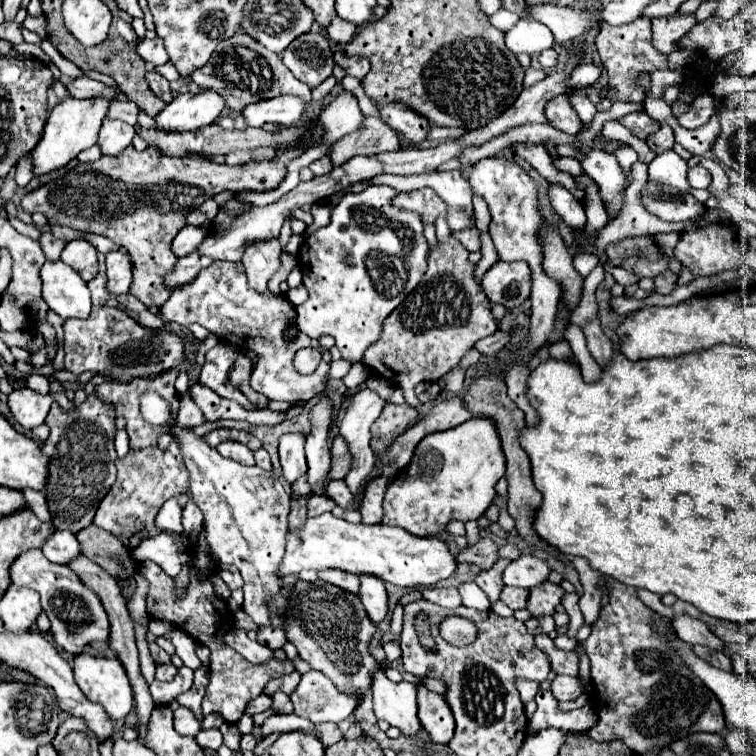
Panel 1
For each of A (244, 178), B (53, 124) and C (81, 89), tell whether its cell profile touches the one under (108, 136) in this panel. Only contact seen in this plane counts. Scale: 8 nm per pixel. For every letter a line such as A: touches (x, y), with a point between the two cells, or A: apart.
A: touches (119, 153)
B: touches (99, 129)
C: apart

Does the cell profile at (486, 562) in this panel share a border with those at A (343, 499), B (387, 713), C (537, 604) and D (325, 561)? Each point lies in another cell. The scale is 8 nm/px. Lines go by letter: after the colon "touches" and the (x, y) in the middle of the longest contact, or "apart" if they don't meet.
A: apart
B: apart
C: apart
D: touches (448, 547)

